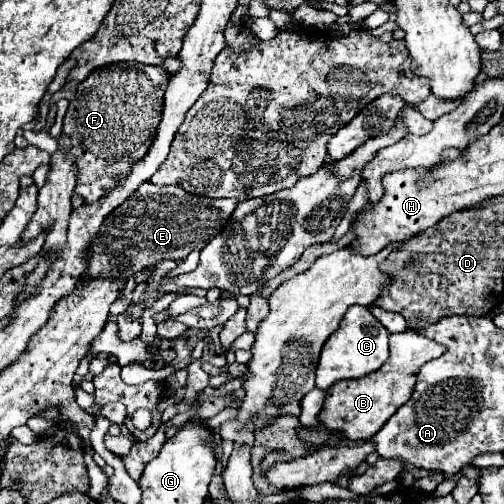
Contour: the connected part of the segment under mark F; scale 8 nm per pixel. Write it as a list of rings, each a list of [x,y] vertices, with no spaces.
[[[112,64],[94,70],[86,80],[78,84],[76,98],[70,102],[64,116],[64,134],[70,136],[72,154],[76,158],[76,192],[84,196],[84,202],[96,202],[114,188],[114,176],[126,176],[130,166],[138,162],[154,140],[158,122],[162,118],[162,98],[168,86],[168,72],[162,66],[148,64]]]

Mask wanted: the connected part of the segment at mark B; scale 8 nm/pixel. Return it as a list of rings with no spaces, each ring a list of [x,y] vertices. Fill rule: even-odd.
[[[404,330],[400,334],[390,334],[390,358],[374,374],[368,374],[366,378],[336,382],[326,392],[324,408],[318,420],[330,426],[330,430],[342,432],[348,440],[370,440],[386,424],[386,420],[410,400],[416,386],[418,370],[426,362],[442,356],[444,352],[446,348],[442,344],[436,344],[420,332]]]

